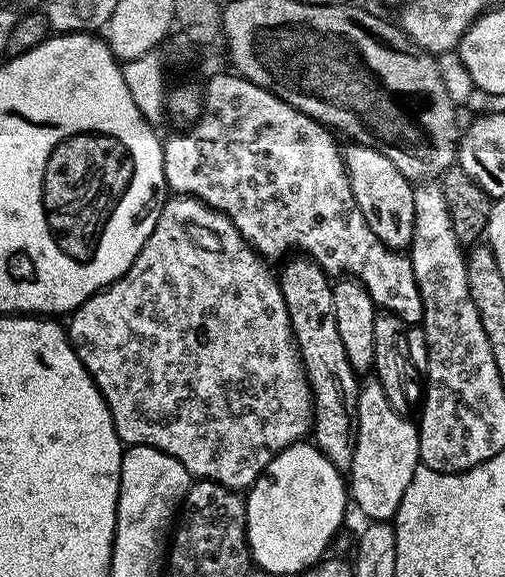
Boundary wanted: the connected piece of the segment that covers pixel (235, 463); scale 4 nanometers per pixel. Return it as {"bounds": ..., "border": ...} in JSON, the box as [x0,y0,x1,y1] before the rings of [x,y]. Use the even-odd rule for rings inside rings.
{"bounds":[68,195,314,490],"border":[[[175,195],[170,199],[163,203],[162,213],[158,216],[148,242],[144,242],[130,269],[73,312],[69,317],[68,335],[80,362],[100,390],[123,445],[152,446],[176,458],[176,462],[180,462],[180,466],[184,466],[191,477],[214,480],[225,488],[246,490],[258,481],[258,475],[265,470],[268,462],[272,462],[274,456],[283,452],[288,445],[299,443],[305,437],[302,435],[311,431],[314,401],[310,399],[310,384],[306,381],[306,371],[302,368],[302,357],[298,354],[282,286],[279,277],[270,273],[271,265],[250,247],[224,214],[192,196]]]}

